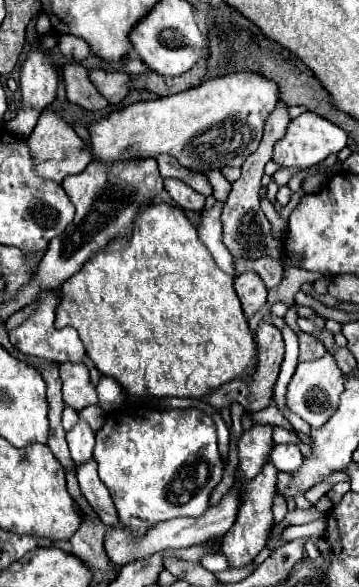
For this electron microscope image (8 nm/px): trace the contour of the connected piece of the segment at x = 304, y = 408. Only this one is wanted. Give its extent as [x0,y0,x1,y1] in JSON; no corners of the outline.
[287,353,343,429]

